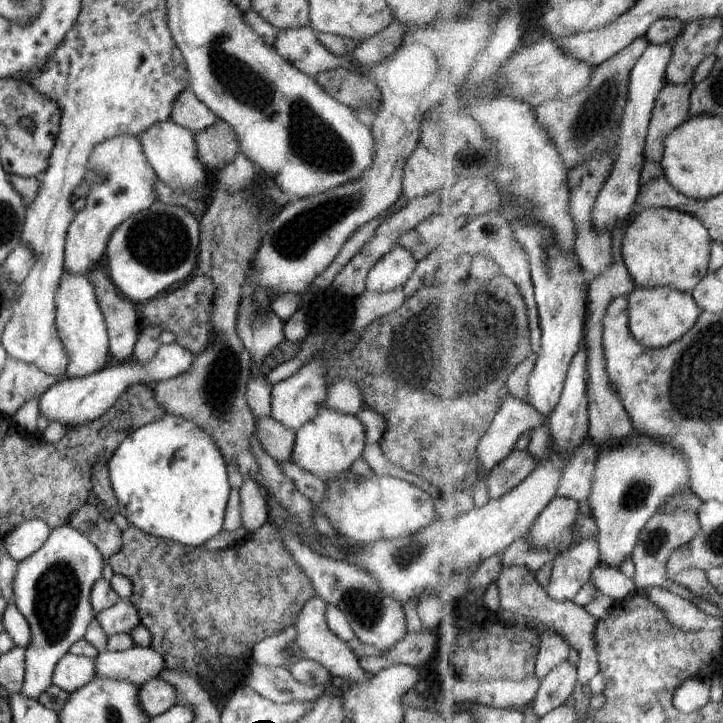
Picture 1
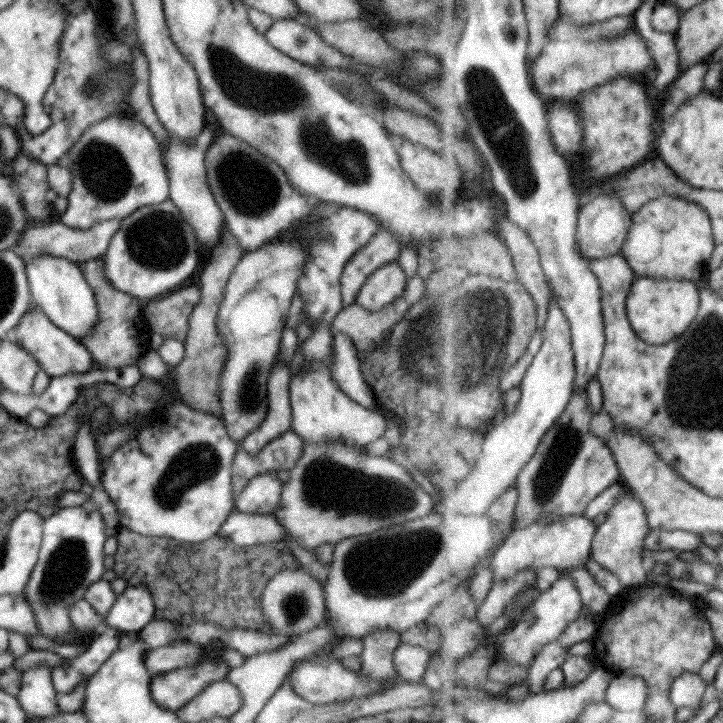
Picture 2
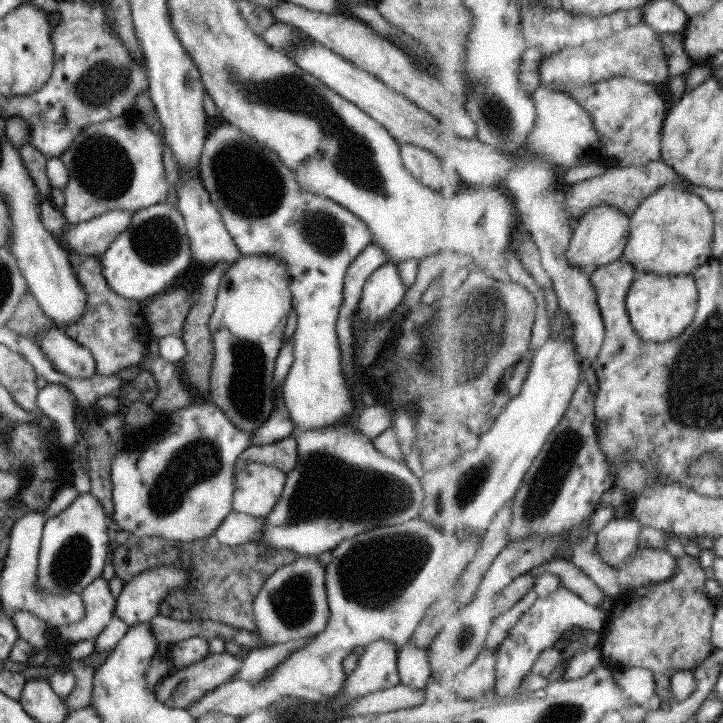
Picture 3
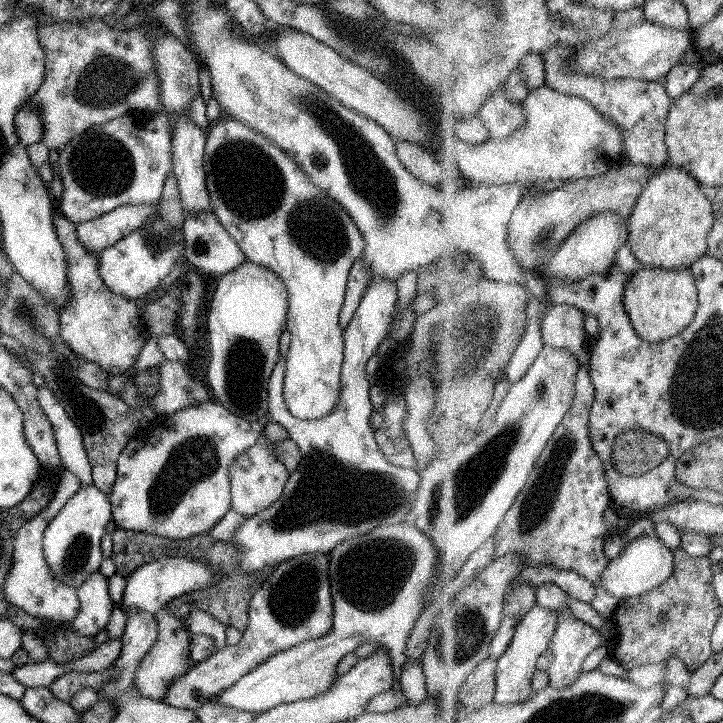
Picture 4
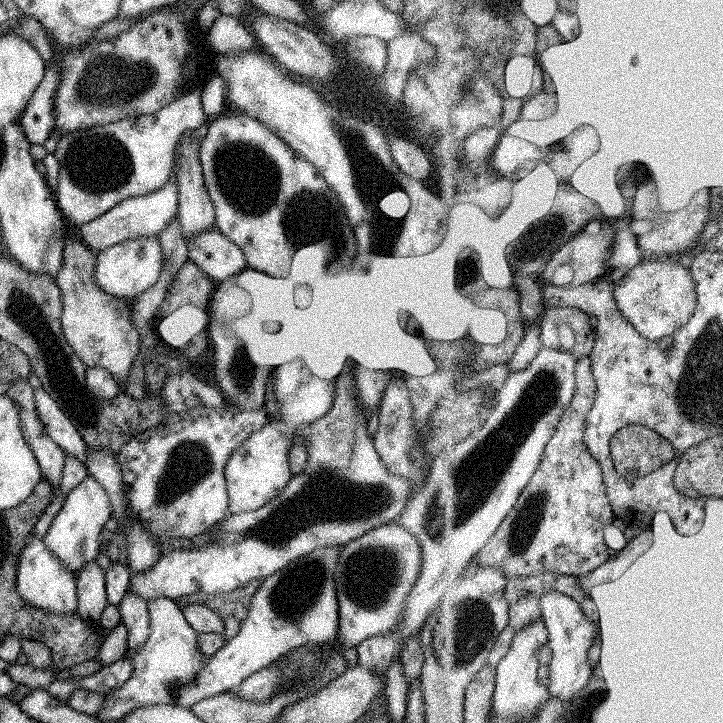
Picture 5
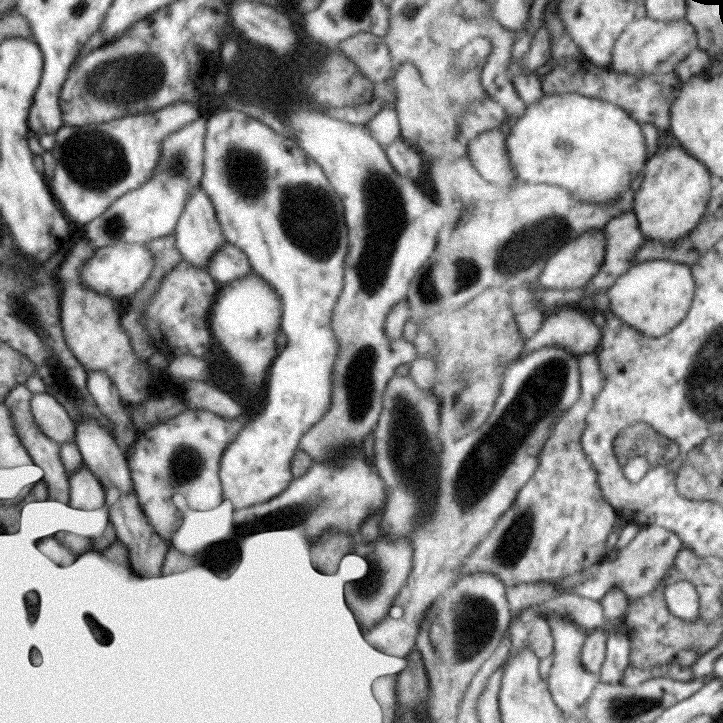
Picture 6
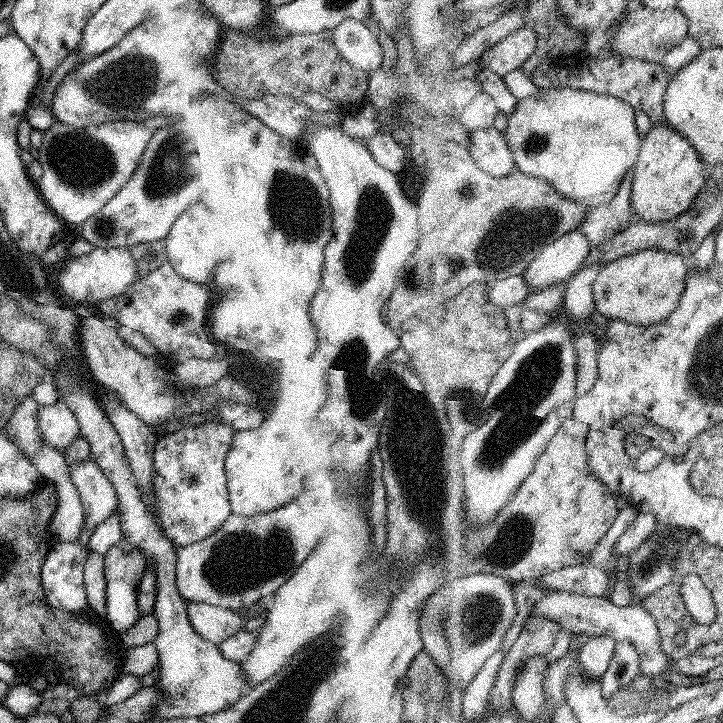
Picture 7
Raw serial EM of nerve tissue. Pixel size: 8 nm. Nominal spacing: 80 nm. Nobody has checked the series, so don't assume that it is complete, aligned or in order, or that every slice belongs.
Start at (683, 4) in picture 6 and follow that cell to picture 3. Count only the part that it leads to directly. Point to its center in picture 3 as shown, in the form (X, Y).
(666, 15)

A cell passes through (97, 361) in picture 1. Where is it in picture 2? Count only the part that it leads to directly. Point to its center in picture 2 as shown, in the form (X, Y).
(58, 288)

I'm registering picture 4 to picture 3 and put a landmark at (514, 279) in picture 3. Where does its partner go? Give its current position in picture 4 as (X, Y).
(514, 279)

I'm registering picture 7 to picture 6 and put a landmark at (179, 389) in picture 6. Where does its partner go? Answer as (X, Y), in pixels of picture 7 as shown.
(189, 398)

